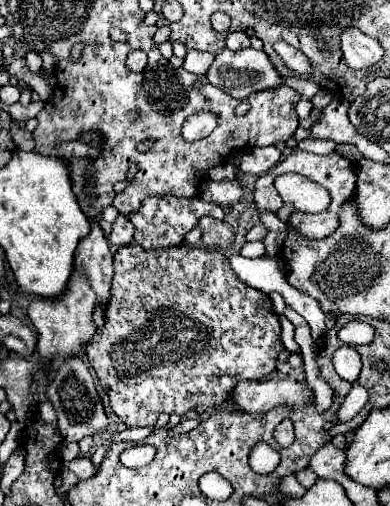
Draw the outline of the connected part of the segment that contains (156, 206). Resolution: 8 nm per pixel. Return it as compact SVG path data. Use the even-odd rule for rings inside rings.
M164 195L164 197L148 197L142 201L140 209L136 213L130 213L128 219L136 227L134 241L144 249L164 249L172 245L180 245L184 241L184 235L200 221L200 217L210 215L214 219L224 219L222 207L216 203L206 203L202 197L174 197L174 195Z

